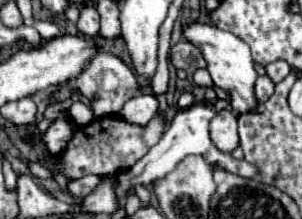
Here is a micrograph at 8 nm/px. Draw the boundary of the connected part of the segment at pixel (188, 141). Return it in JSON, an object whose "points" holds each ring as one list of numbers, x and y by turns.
{"points":[[203,102,201,104,193,104,193,106,177,112,177,116,173,118,169,130,161,136,161,140,135,166,131,166,129,170,117,174,117,180,119,180,117,196,125,196,129,192,129,188,133,188,135,184,147,186,147,184,163,178,165,174,169,174,179,164,179,160,183,160,189,154,201,154,211,168,223,168,223,170,227,170,231,174,243,176,243,178,255,178,257,176,257,168,255,166,247,164,245,160,235,160,233,156,223,154,221,150,217,150,213,146,213,142,209,138,209,124,215,118,215,114,217,114,215,108,211,104,203,104]]}

